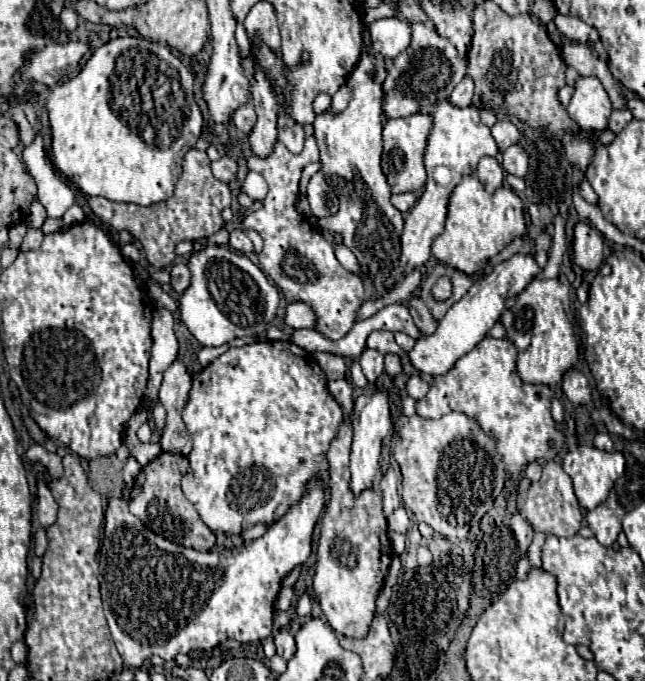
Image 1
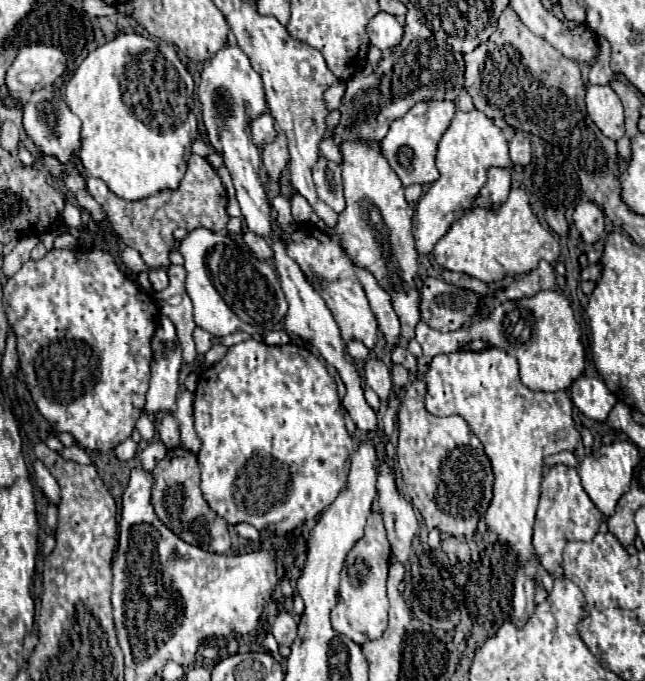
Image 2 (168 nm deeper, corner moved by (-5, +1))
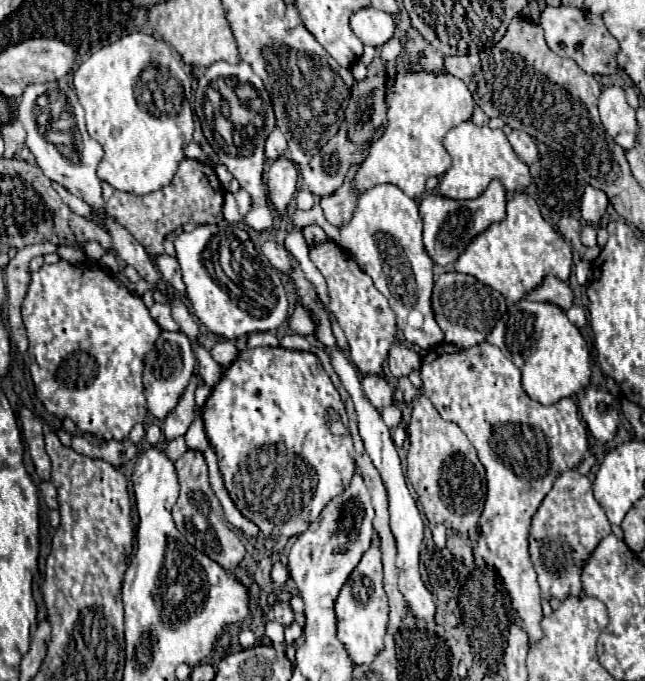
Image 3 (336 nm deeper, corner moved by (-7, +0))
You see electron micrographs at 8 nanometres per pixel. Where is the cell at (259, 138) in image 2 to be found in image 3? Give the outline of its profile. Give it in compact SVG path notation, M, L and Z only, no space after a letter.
M275 127L265 139L265 155L267 155L267 159L273 161L273 159L285 155L285 149L287 149L287 141L281 135L281 131Z

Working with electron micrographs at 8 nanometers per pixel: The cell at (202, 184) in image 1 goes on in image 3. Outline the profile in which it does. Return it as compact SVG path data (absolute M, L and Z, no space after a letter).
M183 159L179 169L171 181L171 185L153 191L149 195L131 195L113 189L109 183L103 183L103 199L109 215L117 219L147 251L153 259L155 255L163 255L163 241L169 233L179 229L185 223L197 225L217 225L223 221L223 199L225 191L215 175L211 165L205 165L195 159Z

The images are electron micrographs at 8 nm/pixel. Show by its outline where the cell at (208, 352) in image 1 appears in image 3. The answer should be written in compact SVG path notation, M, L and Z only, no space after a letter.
M217 341L215 347L211 349L211 357L219 363L219 365L231 365L233 359L237 357L237 347L235 347L235 341Z

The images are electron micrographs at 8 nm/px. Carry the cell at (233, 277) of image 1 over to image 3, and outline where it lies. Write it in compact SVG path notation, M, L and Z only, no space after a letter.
M199 225L175 239L177 259L187 285L187 299L207 331L235 341L257 331L273 331L287 319L287 295L279 271L259 259L253 243L241 239L247 235L237 225Z

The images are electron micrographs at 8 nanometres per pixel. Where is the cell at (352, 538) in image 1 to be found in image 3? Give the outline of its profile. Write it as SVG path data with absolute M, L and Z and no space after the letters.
M375 535L371 547L361 557L359 565L349 575L347 583L343 585L337 601L337 637L345 645L351 661L355 665L371 663L383 649L383 637L389 623L389 609L387 609L387 595L383 589L383 569L381 569L381 551L379 551L379 537Z

